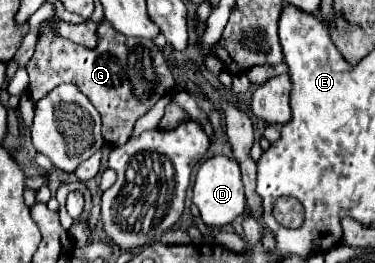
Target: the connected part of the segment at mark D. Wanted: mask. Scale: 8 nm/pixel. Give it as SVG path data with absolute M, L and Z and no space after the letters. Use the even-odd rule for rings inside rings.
M215 155L203 161L195 177L193 203L199 207L201 219L209 227L223 227L245 213L245 193L243 193L243 183L241 183L241 171L233 157Z

